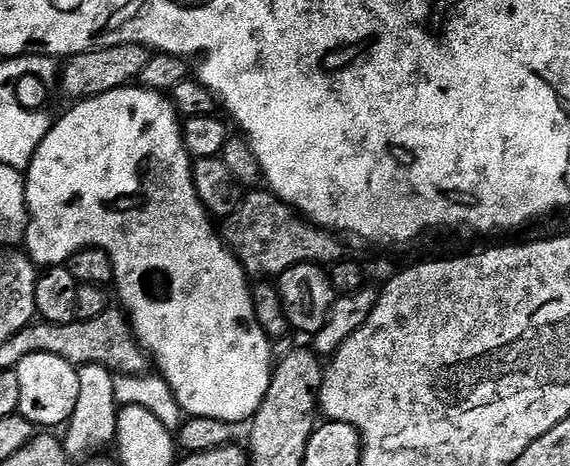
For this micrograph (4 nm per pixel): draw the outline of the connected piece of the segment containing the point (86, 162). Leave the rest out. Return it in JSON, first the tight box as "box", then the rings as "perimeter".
{"box":[24,86,272,426],"perimeter":[[[127,86],[77,101],[70,107],[74,108],[68,109],[59,120],[55,119],[51,123],[44,142],[40,142],[29,168],[24,172],[26,211],[29,216],[26,221],[24,241],[26,255],[38,266],[62,266],[69,261],[72,254],[76,254],[82,248],[103,248],[112,258],[114,284],[116,289],[118,288],[119,298],[122,299],[121,307],[134,327],[134,336],[150,357],[157,375],[166,379],[168,386],[172,386],[172,394],[176,394],[176,402],[180,402],[183,413],[187,417],[220,418],[235,426],[241,425],[241,420],[249,421],[257,412],[260,402],[264,402],[264,394],[268,394],[272,371],[272,359],[270,360],[272,340],[262,329],[260,322],[256,322],[254,293],[246,270],[234,257],[233,252],[226,247],[215,221],[203,206],[202,199],[198,197],[194,185],[192,157],[186,153],[186,147],[182,142],[182,120],[171,97],[152,88]]]}

